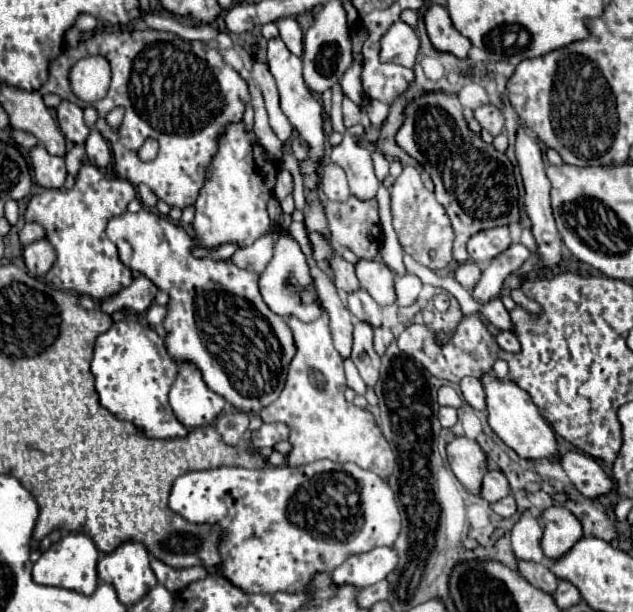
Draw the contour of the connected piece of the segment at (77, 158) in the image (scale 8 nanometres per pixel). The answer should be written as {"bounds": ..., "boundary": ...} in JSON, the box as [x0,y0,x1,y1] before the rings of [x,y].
{"bounds":[65,145,85,177],"boundary":[[[75,145],[71,151],[67,151],[65,155],[65,163],[67,163],[67,171],[77,177],[77,171],[79,167],[83,165],[83,159],[85,159],[85,147],[83,145]]]}

